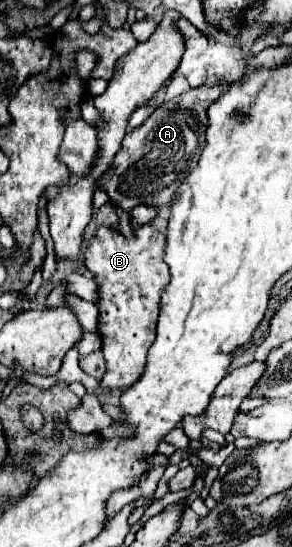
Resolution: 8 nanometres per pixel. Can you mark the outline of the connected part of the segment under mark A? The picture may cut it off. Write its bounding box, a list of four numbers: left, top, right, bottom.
[96,85,224,213]

